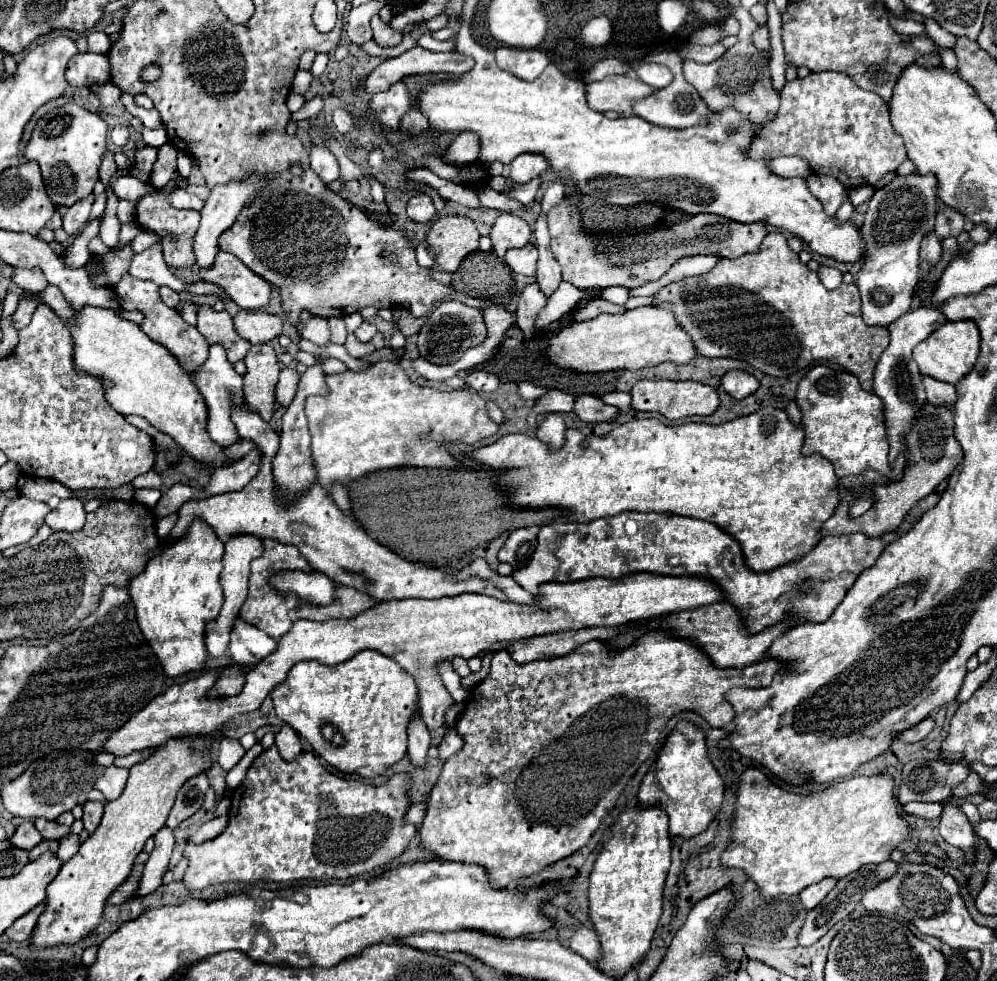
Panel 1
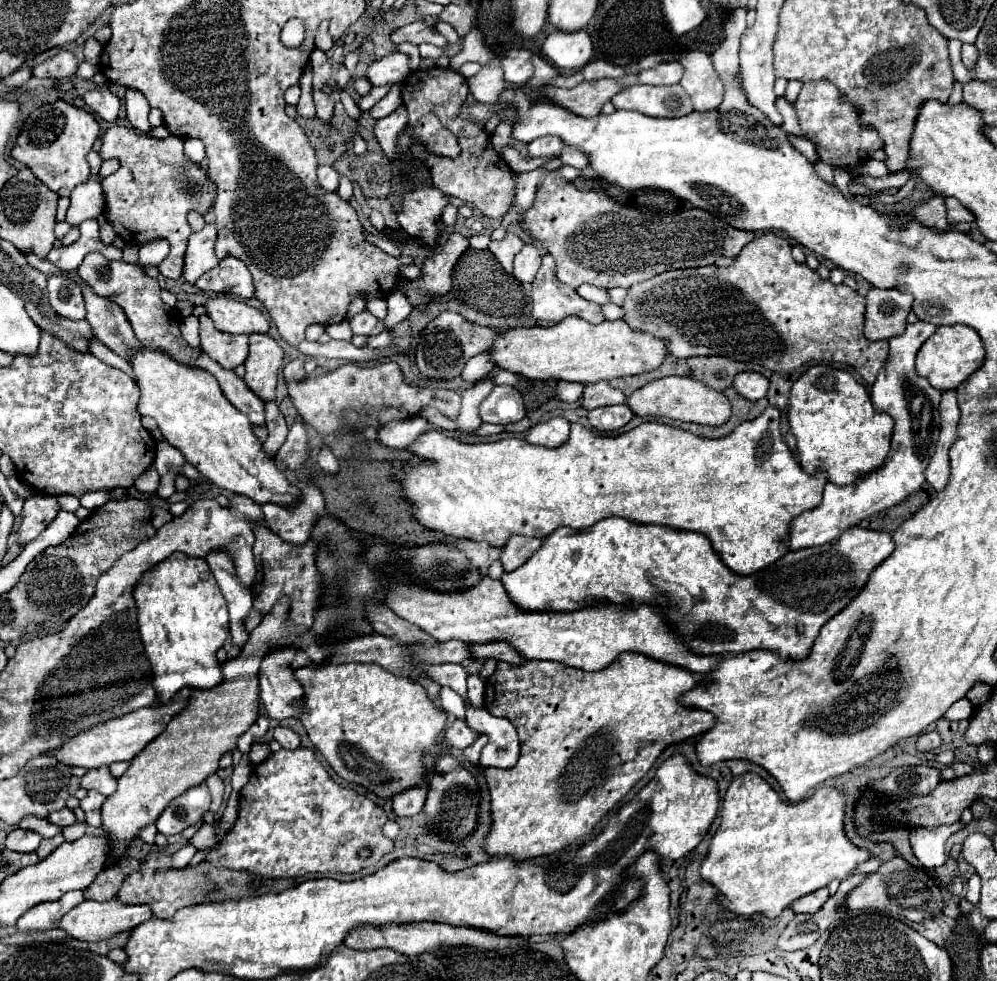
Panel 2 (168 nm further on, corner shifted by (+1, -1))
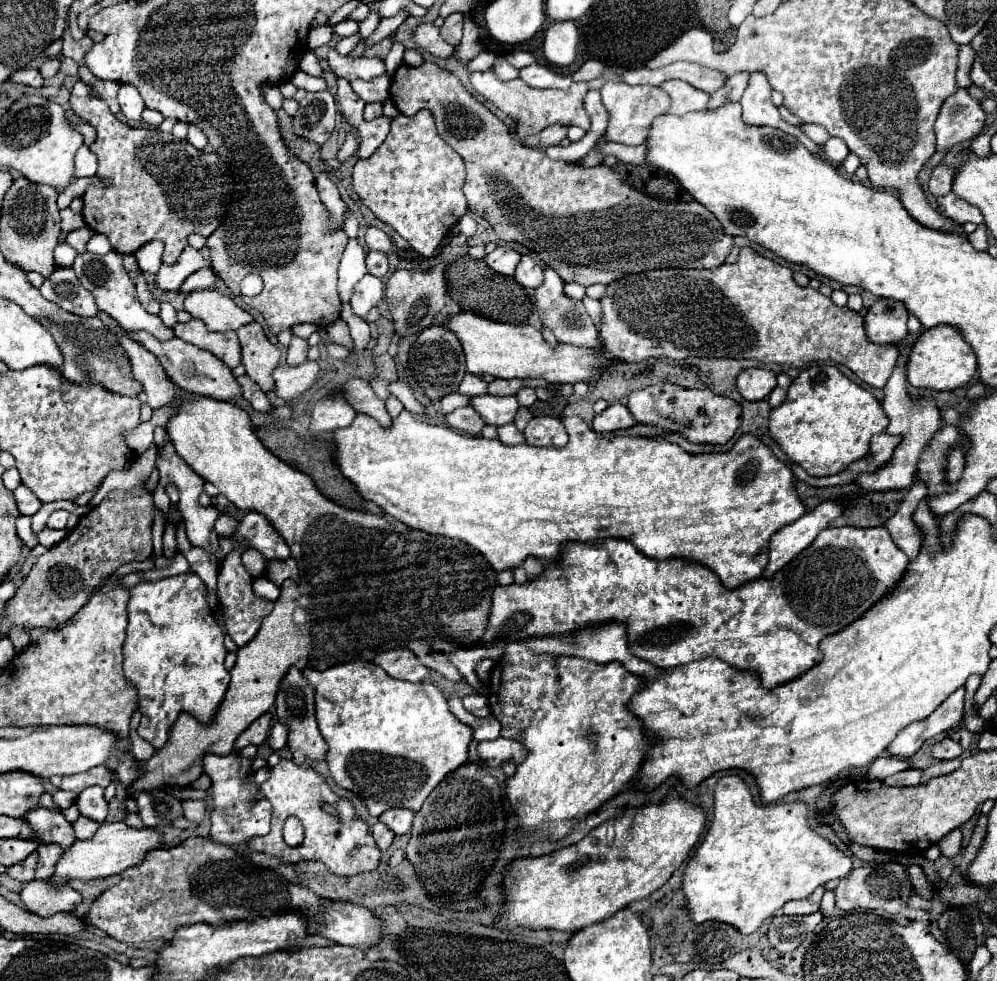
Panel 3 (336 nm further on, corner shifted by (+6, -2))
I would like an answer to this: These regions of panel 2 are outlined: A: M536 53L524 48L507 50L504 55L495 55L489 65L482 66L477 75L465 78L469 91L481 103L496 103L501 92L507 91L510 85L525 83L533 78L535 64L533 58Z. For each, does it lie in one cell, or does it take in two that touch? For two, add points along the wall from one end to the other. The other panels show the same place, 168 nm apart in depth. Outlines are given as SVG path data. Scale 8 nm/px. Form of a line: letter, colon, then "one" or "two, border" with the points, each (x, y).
A: two, border (501, 55), (499, 58), (501, 74), (509, 85)

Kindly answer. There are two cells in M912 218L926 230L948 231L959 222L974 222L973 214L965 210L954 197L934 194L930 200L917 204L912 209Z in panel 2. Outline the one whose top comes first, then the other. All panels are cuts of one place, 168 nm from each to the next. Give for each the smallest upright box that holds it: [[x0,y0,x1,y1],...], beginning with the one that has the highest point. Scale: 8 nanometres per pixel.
[[911,194,952,231],[944,197,974,226]]

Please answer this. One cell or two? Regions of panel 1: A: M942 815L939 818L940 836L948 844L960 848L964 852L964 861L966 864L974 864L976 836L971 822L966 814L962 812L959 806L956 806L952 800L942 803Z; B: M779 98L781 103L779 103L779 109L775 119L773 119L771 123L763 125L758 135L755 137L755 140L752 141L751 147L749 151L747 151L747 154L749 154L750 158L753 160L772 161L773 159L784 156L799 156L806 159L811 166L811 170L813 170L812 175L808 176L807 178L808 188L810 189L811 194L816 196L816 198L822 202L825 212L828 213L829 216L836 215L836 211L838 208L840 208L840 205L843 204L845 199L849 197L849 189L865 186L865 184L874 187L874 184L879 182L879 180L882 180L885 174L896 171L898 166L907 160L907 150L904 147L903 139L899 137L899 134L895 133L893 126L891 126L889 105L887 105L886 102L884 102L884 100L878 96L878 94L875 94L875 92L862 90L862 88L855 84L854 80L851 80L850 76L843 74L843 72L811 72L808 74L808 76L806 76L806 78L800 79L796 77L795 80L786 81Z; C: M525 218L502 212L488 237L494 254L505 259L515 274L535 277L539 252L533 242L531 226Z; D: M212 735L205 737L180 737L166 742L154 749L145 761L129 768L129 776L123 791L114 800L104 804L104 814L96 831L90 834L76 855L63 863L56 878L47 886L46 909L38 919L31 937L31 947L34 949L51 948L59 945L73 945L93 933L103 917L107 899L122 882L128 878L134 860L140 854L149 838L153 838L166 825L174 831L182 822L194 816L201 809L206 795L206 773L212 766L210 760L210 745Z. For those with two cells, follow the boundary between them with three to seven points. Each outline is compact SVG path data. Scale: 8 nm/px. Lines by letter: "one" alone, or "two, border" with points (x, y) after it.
A: one
B: two, border (812, 173), (834, 176), (848, 189)
C: two, border (532, 241), (522, 247), (508, 249), (504, 254), (505, 258)
D: two, border (205, 773), (199, 773), (191, 777), (177, 791), (174, 803), (166, 818), (166, 824)

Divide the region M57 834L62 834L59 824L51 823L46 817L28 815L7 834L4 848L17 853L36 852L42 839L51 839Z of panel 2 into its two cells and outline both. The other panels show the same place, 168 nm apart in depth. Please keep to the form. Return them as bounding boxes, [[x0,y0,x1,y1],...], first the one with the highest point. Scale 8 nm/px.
[[18,815,62,839],[4,826,42,853]]

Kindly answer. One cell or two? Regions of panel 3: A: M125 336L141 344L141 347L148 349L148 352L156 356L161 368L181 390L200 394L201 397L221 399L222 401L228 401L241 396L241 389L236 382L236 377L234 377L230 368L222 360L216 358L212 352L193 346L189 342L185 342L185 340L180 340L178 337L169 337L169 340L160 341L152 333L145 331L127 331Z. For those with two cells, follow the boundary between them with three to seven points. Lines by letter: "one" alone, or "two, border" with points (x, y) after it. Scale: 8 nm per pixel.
A: one

